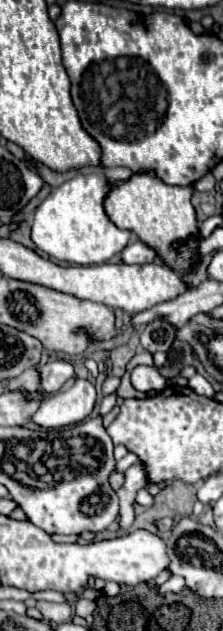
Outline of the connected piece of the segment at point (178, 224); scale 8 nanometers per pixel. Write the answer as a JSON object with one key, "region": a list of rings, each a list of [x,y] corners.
{"region":[[[133,174],[129,182],[113,184],[111,192],[105,198],[105,210],[115,226],[135,232],[147,246],[155,246],[159,250],[159,256],[165,260],[167,266],[171,266],[177,272],[185,272],[191,268],[193,260],[197,260],[197,246],[191,238],[183,250],[167,250],[167,242],[175,242],[175,238],[187,238],[187,234],[195,234],[197,218],[195,208],[191,206],[191,194],[193,186],[167,186],[165,182],[159,182],[155,174]]]}

